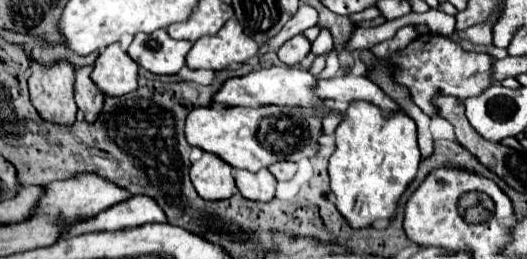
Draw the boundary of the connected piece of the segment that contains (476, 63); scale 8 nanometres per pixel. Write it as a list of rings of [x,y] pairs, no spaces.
[[[424,33],[418,35],[404,49],[396,51],[390,59],[378,59],[390,73],[398,85],[404,85],[410,93],[410,99],[428,115],[434,117],[434,109],[430,107],[430,95],[452,95],[458,99],[480,95],[486,87],[490,87],[490,69],[494,59],[482,53],[466,53],[462,47],[442,35]]]

